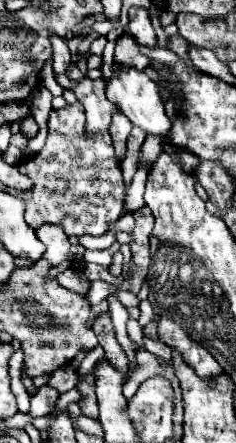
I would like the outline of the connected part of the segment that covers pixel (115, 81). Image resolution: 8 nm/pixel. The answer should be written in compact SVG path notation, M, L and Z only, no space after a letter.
M126 69L114 73L110 79L106 79L106 97L118 105L118 109L138 127L142 127L148 135L166 135L170 129L170 119L166 117L164 103L158 95L156 83L144 73L136 69Z

